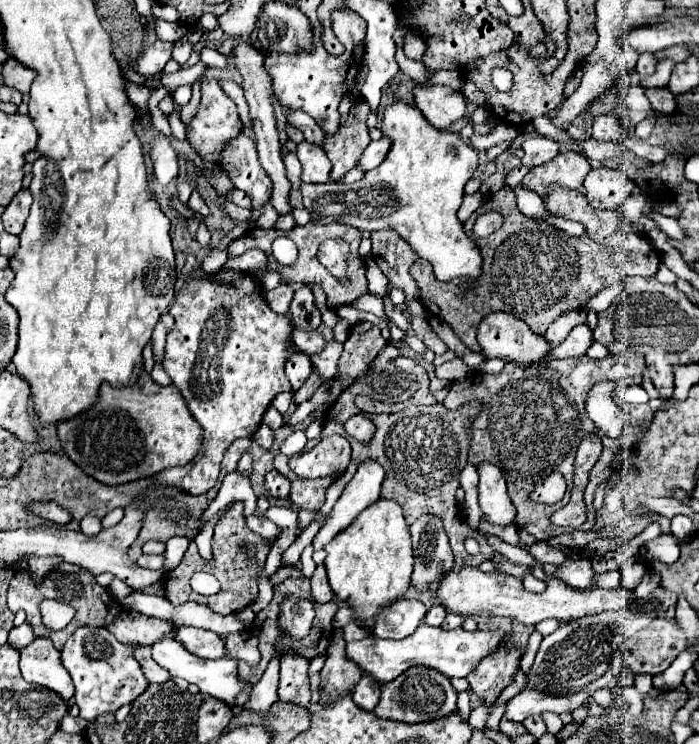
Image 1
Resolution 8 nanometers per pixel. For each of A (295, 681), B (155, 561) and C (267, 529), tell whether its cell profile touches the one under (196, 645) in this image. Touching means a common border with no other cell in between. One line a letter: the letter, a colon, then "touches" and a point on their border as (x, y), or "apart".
A: apart
B: apart
C: apart

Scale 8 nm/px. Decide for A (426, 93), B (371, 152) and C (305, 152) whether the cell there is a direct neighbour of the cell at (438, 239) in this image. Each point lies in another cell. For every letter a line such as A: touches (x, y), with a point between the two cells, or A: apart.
A: touches (427, 120)
B: touches (386, 153)
C: touches (316, 183)

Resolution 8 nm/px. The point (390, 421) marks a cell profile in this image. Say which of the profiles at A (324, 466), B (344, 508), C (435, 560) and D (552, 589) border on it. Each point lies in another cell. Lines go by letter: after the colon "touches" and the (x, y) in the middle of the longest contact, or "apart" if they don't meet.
A: touches (346, 440)
B: touches (382, 466)
C: touches (444, 530)
D: touches (466, 565)

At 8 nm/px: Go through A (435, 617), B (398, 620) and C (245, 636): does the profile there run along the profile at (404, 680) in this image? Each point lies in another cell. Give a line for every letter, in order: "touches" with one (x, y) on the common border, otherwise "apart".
A: apart
B: apart
C: apart

